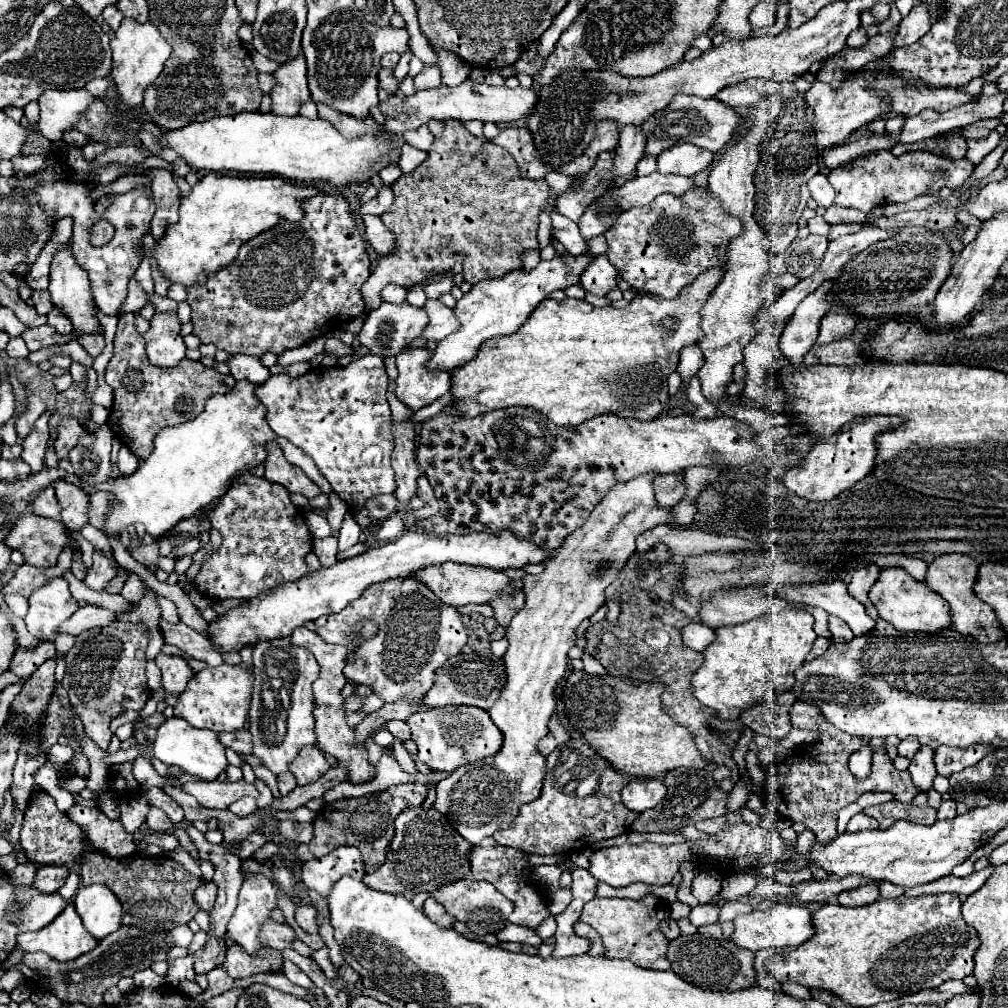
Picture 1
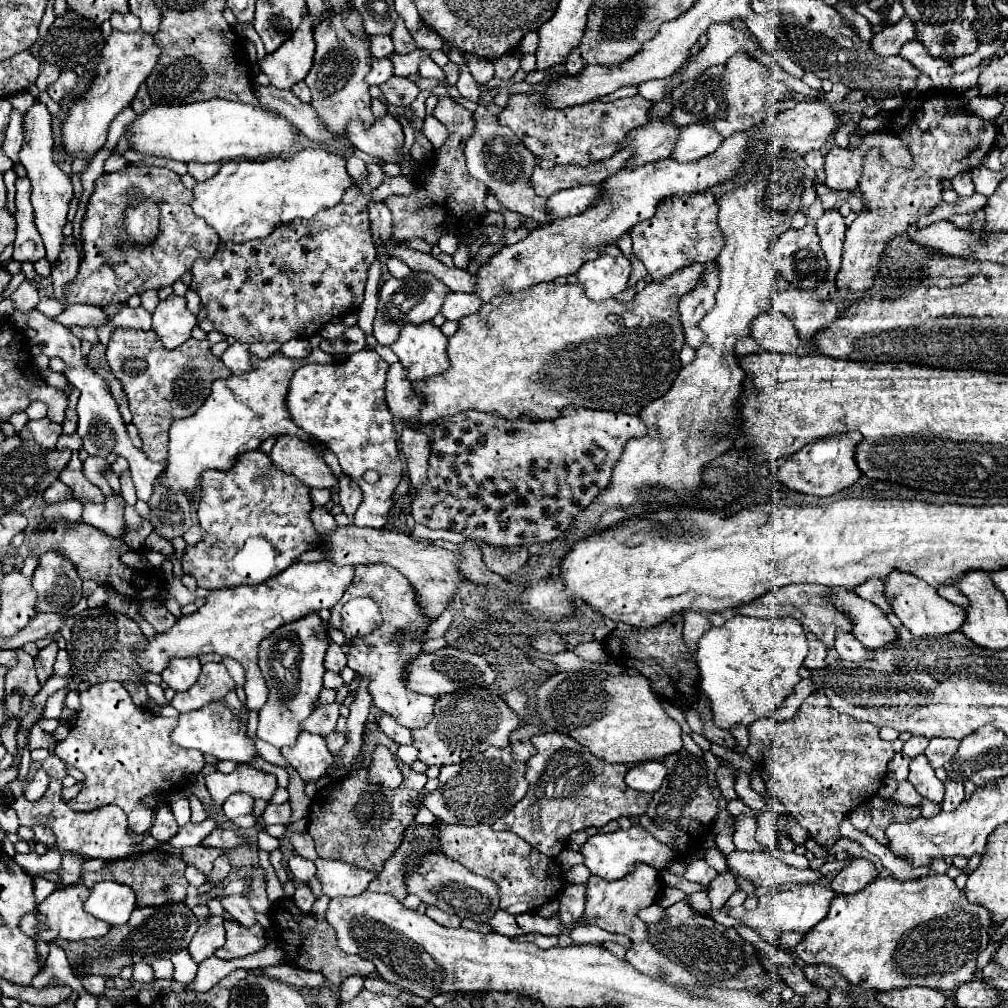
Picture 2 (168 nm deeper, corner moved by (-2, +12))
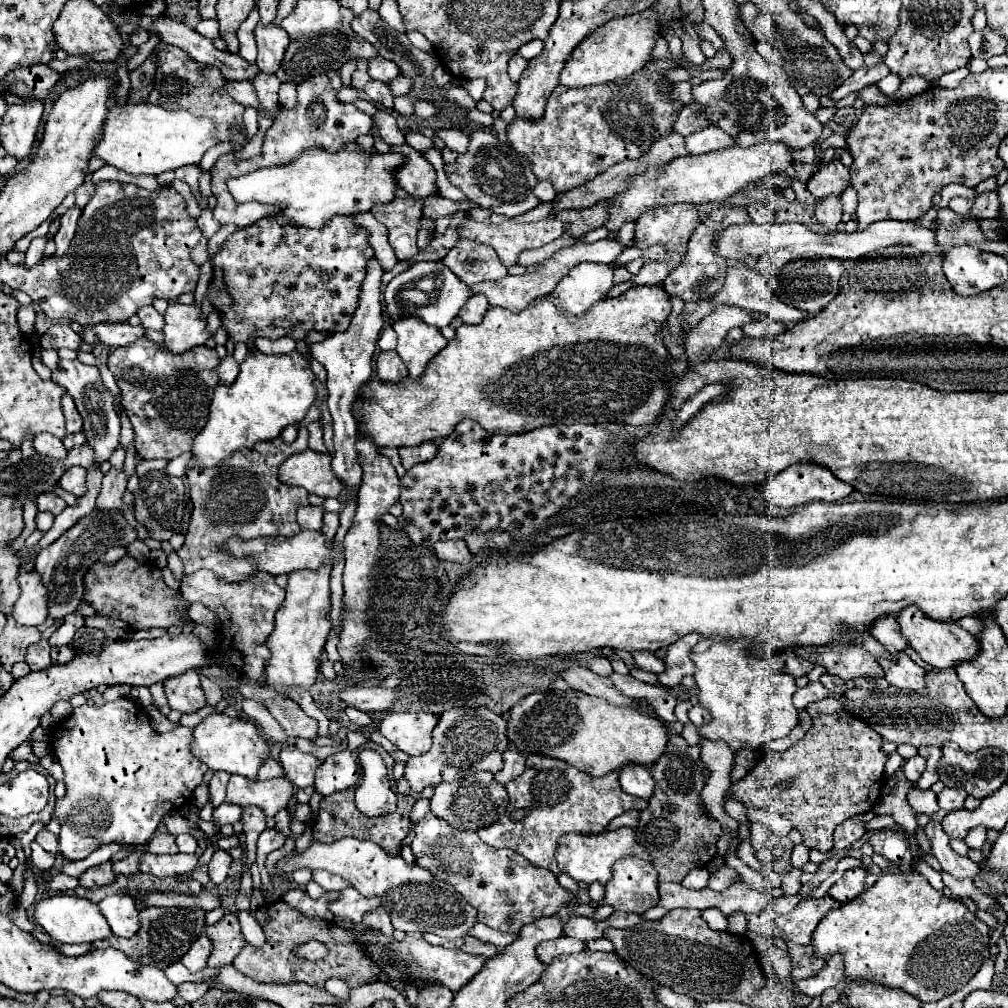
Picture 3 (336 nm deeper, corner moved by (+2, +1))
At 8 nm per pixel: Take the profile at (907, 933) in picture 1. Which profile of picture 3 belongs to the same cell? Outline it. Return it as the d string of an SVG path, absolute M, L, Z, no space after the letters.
M883 872L867 892L837 910L831 910L823 922L819 922L813 936L813 948L817 958L829 958L835 952L843 954L847 982L869 978L891 988L901 988L919 1002L939 1002L943 996L949 996L967 984L981 964L989 960L989 930L991 928L977 920L961 900L943 896L943 892L931 888L921 874Z

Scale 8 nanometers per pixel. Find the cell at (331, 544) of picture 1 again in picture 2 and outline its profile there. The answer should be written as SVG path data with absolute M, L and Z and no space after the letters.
M315 507L315 509L311 511L311 521L313 521L317 533L323 535L323 537L327 537L331 531L335 531L335 529L339 527L339 525L335 523L333 515L331 515L329 511L325 511L325 507Z

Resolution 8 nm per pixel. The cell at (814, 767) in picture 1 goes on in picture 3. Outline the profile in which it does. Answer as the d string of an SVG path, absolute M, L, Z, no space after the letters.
M825 698L815 704L807 706L809 716L813 718L813 726L805 734L803 740L799 740L795 746L787 748L785 752L769 752L765 754L759 764L737 784L733 784L725 798L735 798L747 808L767 808L775 810L783 818L793 822L793 828L797 828L803 834L803 844L807 848L815 848L819 852L829 852L833 848L833 832L835 828L845 822L853 814L869 812L875 802L881 798L881 786L885 778L885 762L889 754L881 750L883 738L867 726L867 722L851 716L843 708L843 704L835 698Z

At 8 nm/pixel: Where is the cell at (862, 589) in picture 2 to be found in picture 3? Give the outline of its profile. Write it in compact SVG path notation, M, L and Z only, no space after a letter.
M893 616L889 618L879 618L879 622L873 624L871 628L871 634L877 642L881 642L885 646L885 650L891 654L891 656L899 656L909 644L907 644L907 638L903 638L901 634L901 628L897 624L897 620Z

